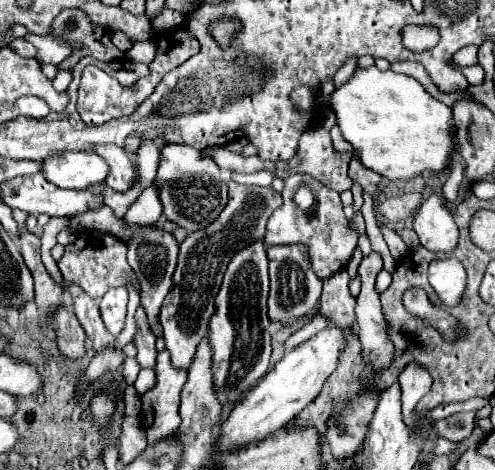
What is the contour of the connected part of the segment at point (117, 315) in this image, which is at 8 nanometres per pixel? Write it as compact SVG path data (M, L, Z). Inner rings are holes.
M119 286L119 288L111 288L111 290L99 300L99 308L101 308L103 322L105 322L107 330L109 330L113 336L119 336L119 332L123 330L125 312L127 312L127 298L129 298L127 288L125 288L125 286Z

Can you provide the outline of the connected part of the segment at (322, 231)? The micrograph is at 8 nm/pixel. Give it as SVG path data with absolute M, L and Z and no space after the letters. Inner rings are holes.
M295 174L285 180L285 188L283 188L281 196L283 196L283 206L277 208L269 218L265 242L269 246L273 246L273 244L305 244L311 254L313 270L321 280L325 280L325 278L333 276L335 272L339 272L341 268L345 268L345 264L349 262L349 258L357 246L357 232L351 230L351 222L347 224L347 220L343 216L343 204L341 204L339 192L327 188L323 182L315 180L313 176ZM303 182L313 188L315 198L317 198L317 204L311 208L311 212L301 212L293 202L293 194L299 188L299 184L303 184Z

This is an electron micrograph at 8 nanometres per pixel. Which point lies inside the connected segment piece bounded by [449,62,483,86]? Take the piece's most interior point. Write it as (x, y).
(474, 74)

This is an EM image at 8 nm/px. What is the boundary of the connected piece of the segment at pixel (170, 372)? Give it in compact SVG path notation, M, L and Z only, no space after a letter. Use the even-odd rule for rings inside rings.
M163 350L157 358L157 384L141 396L143 404L143 426L147 432L147 442L155 444L167 432L173 432L181 424L179 398L181 388L187 380L187 372L171 364L171 356Z

